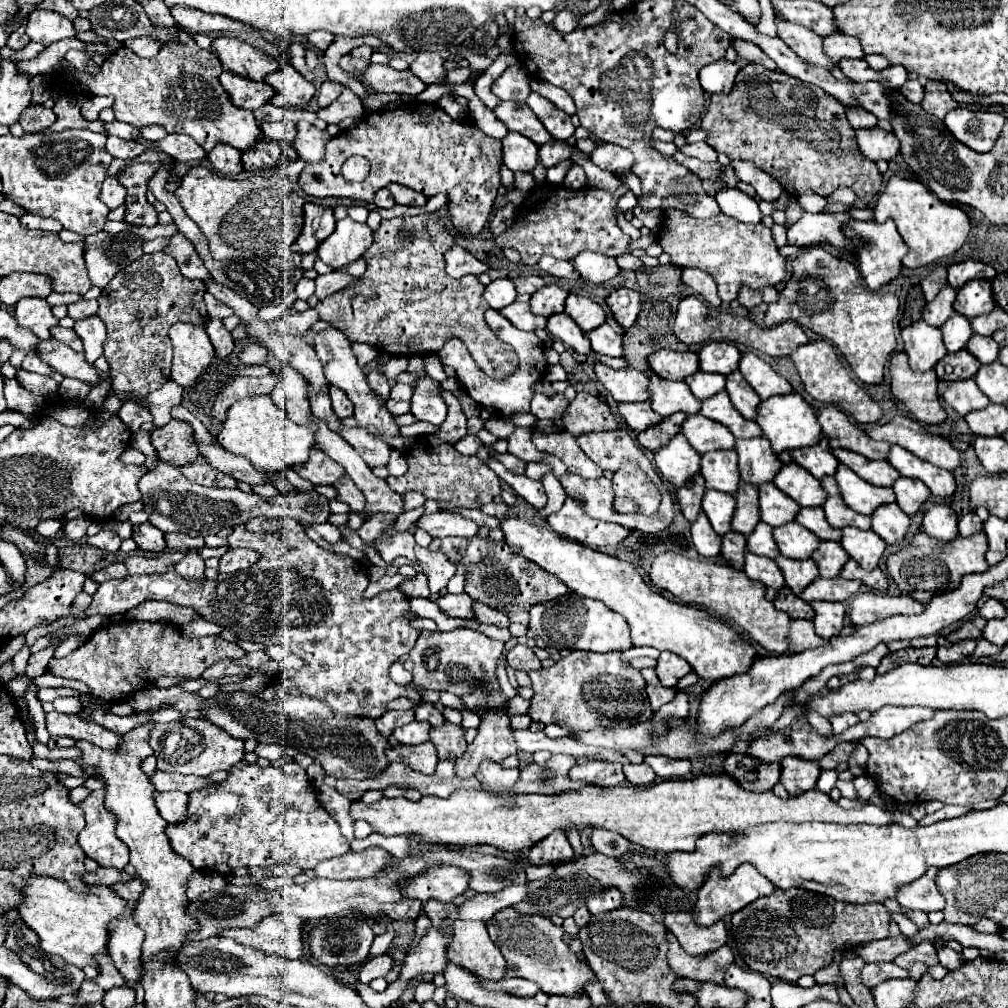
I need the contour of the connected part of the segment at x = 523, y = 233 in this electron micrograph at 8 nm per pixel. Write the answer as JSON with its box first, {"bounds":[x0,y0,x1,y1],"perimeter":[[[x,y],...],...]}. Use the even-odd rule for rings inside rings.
{"bounds":[496,185,632,265],"perimeter":[[[544,185],[526,197],[520,205],[514,225],[496,237],[500,247],[514,247],[522,255],[522,263],[536,265],[544,253],[560,259],[574,259],[580,251],[598,251],[602,255],[618,257],[628,253],[632,239],[616,225],[614,209],[622,191],[606,193],[600,189],[572,191],[562,185]]]}

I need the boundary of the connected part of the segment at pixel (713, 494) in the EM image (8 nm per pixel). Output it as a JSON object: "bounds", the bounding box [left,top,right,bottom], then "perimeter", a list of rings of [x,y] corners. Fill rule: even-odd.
{"bounds":[702,489,734,535],"perimeter":[[[706,489],[702,499],[702,509],[708,515],[712,529],[718,535],[730,531],[730,517],[734,513],[734,497],[730,493],[718,493],[714,489]]]}

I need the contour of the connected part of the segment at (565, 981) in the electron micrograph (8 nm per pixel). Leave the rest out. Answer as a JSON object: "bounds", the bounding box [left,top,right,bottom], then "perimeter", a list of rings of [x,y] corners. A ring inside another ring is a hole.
{"bounds":[486,907,594,997],"perimeter":[[[508,907],[494,913],[494,917],[486,923],[486,927],[490,939],[498,945],[498,949],[506,959],[508,977],[522,977],[534,981],[548,995],[570,995],[570,997],[580,995],[584,991],[584,983],[594,979],[592,969],[582,965],[580,959],[562,941],[564,929],[552,925],[552,921],[542,915],[526,915],[514,907]]]}

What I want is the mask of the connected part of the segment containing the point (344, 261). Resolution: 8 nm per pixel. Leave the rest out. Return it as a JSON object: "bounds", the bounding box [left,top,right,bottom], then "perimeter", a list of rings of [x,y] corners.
{"bounds":[318,217,372,269],"perimeter":[[[350,217],[336,223],[336,231],[318,247],[318,257],[332,269],[340,269],[356,261],[372,243],[372,229]]]}

